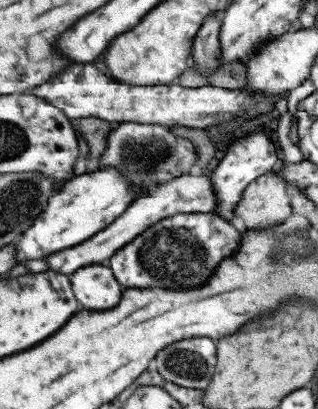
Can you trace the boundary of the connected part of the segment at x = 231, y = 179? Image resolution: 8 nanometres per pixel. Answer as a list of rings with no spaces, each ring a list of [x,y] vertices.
[[[265,132],[252,133],[232,143],[210,175],[217,202],[214,213],[231,221],[235,217],[234,209],[241,199],[243,190],[260,175],[273,171],[277,162],[277,149]]]

